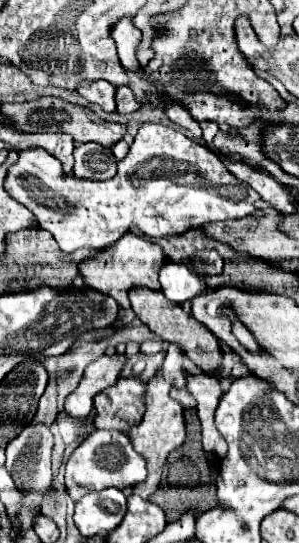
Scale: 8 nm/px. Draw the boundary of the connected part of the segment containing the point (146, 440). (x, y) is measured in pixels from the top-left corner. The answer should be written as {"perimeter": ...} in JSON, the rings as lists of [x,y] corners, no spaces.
{"perimeter":[[[169,344],[167,354],[165,354],[165,362],[163,368],[159,370],[159,374],[155,378],[151,378],[147,382],[147,390],[145,390],[145,412],[143,418],[137,424],[129,424],[127,426],[127,436],[133,444],[133,448],[145,458],[147,462],[147,480],[133,486],[131,494],[141,496],[141,498],[149,498],[161,484],[161,468],[169,456],[171,450],[175,450],[177,446],[181,446],[185,442],[185,424],[183,424],[183,406],[175,400],[169,398],[169,390],[175,384],[177,378],[181,378],[179,374],[185,374],[185,368],[181,364],[181,348],[177,344]]]}

